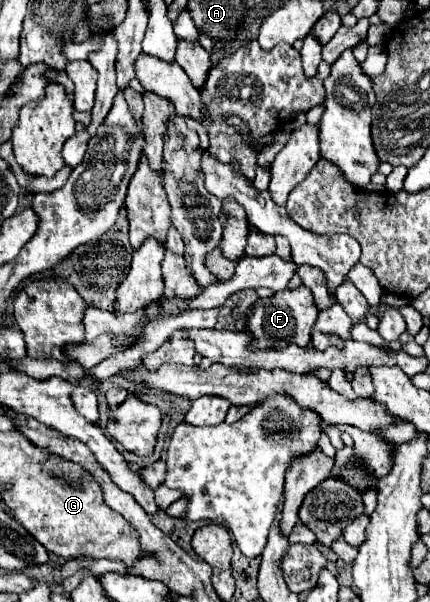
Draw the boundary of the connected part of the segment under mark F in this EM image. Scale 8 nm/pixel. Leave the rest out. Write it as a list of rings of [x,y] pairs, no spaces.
[[[300,286],[296,290],[284,290],[274,294],[272,298],[258,300],[248,320],[248,332],[256,338],[252,342],[252,348],[284,348],[288,344],[304,348],[310,344],[310,334],[316,318],[316,302],[312,302],[312,292],[306,286]]]

